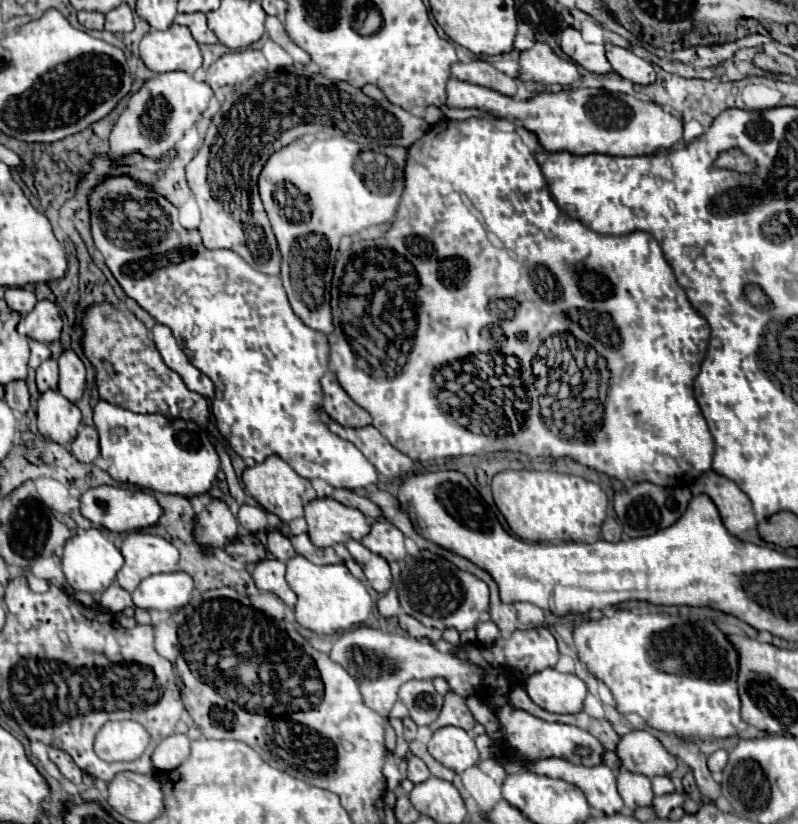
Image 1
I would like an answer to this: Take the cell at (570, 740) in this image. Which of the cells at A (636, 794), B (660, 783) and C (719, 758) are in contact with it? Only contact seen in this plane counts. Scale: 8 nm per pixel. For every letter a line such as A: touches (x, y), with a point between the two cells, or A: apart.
A: apart
B: apart
C: apart

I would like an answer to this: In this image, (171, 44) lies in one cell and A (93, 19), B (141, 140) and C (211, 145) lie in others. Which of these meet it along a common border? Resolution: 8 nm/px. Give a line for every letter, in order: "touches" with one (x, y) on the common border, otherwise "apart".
A: apart
B: touches (173, 70)
C: apart

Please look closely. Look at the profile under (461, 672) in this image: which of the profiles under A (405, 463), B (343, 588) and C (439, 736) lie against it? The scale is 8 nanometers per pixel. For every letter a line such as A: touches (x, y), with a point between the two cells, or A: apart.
A: apart
B: touches (353, 626)
C: apart

